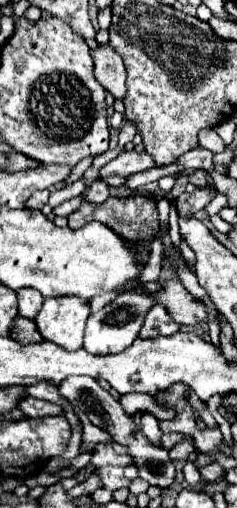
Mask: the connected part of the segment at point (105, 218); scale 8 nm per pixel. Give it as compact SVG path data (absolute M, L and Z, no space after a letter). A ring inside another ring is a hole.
M133 195L133 197L109 197L107 201L95 205L95 203L81 203L81 207L77 211L73 211L69 217L69 227L71 229L79 229L85 223L91 221L99 221L103 225L107 225L109 229L113 229L121 239L129 241L131 245L145 245L147 241L151 241L157 231L159 231L159 219L157 219L157 207L153 201L145 201L145 197L141 195Z

